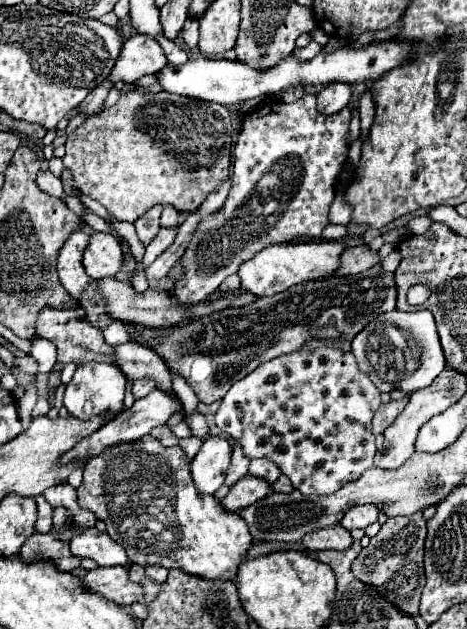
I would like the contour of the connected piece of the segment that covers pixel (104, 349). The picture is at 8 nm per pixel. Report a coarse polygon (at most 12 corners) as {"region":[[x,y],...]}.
{"region":[[43,309],[37,335],[57,363],[119,365],[101,329],[77,309]]}

